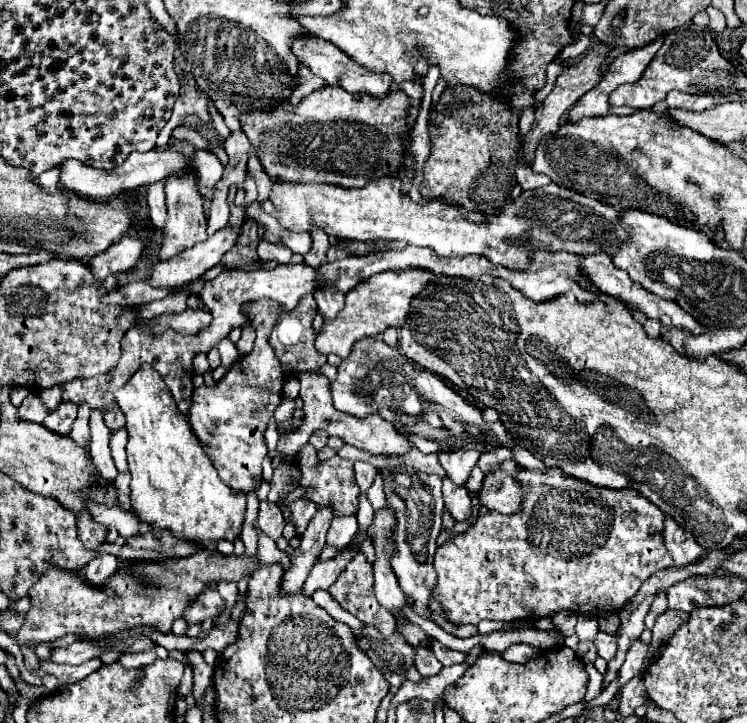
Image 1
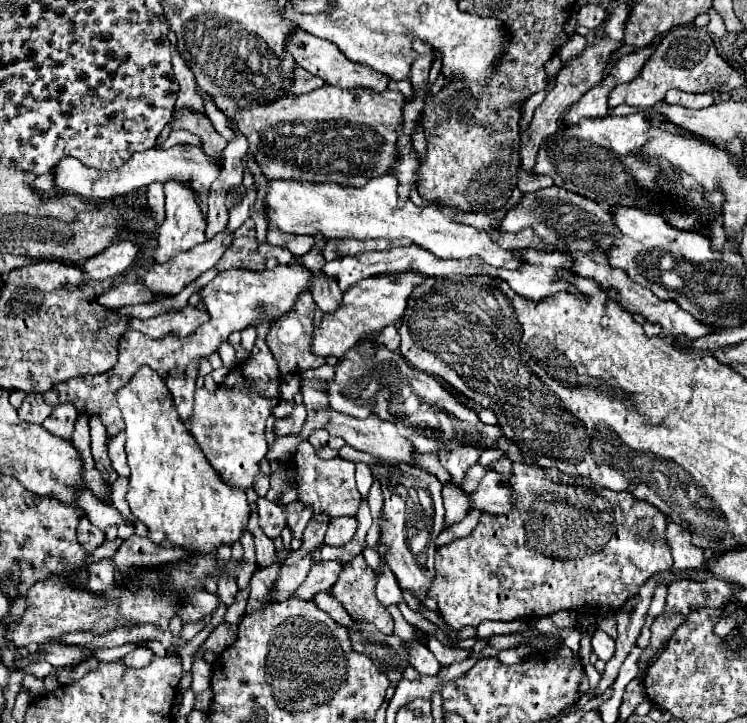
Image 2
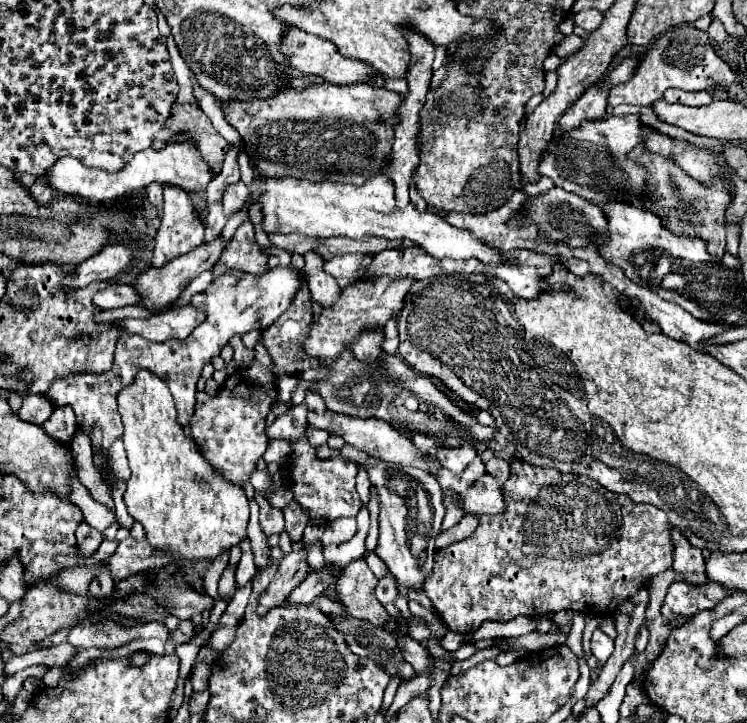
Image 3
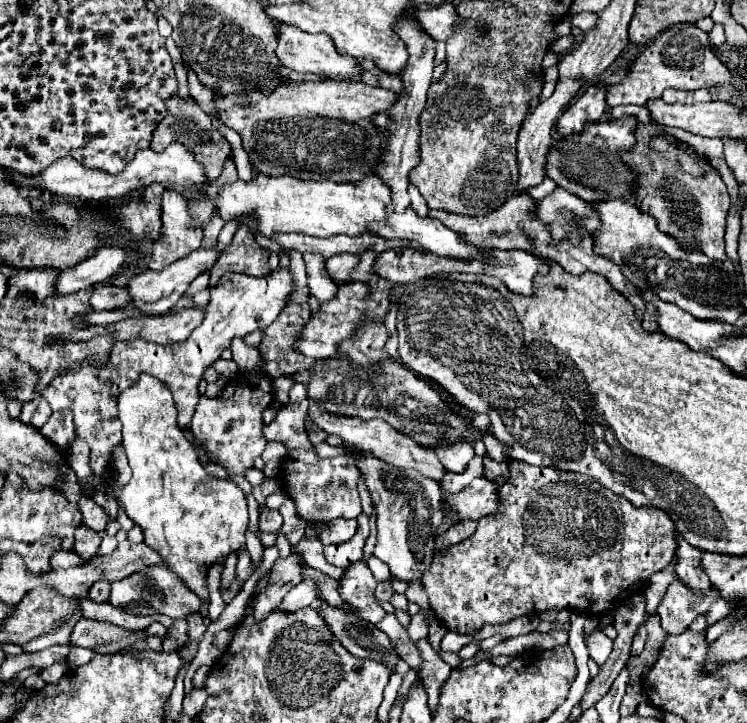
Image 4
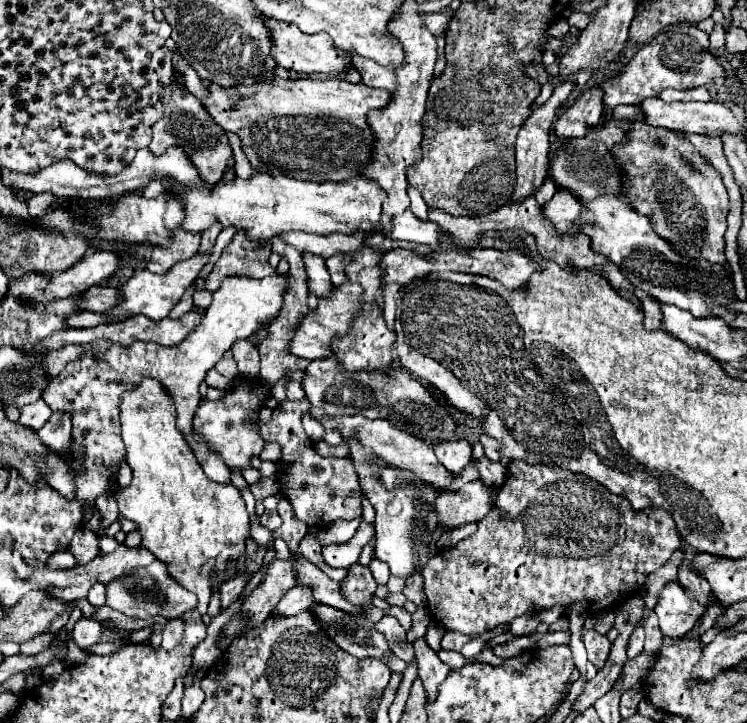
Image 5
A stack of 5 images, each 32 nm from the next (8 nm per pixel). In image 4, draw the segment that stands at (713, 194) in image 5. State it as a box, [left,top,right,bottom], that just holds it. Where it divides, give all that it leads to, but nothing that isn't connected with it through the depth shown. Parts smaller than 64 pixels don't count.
[620,122,730,262]

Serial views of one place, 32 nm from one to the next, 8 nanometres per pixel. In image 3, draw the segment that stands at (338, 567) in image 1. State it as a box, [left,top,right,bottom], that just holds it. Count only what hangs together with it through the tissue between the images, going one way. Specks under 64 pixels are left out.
[284,570,334,604]

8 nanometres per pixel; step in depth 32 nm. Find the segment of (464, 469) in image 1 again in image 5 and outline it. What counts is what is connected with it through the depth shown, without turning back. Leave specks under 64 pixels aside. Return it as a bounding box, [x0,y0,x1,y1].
[434,440,472,474]

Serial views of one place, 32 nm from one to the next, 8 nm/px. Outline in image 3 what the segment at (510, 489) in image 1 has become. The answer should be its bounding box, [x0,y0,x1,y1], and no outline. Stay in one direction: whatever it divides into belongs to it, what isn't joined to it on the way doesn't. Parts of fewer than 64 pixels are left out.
[458,476,506,516]

